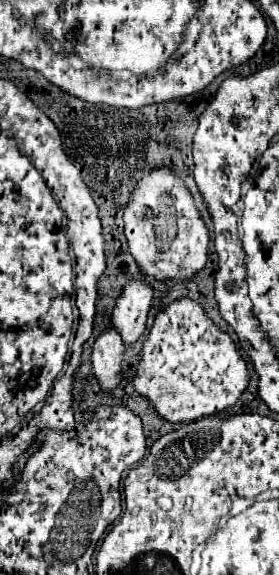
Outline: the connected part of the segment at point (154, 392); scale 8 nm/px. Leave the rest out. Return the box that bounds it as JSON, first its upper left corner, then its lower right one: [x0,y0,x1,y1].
[131,297,249,423]

